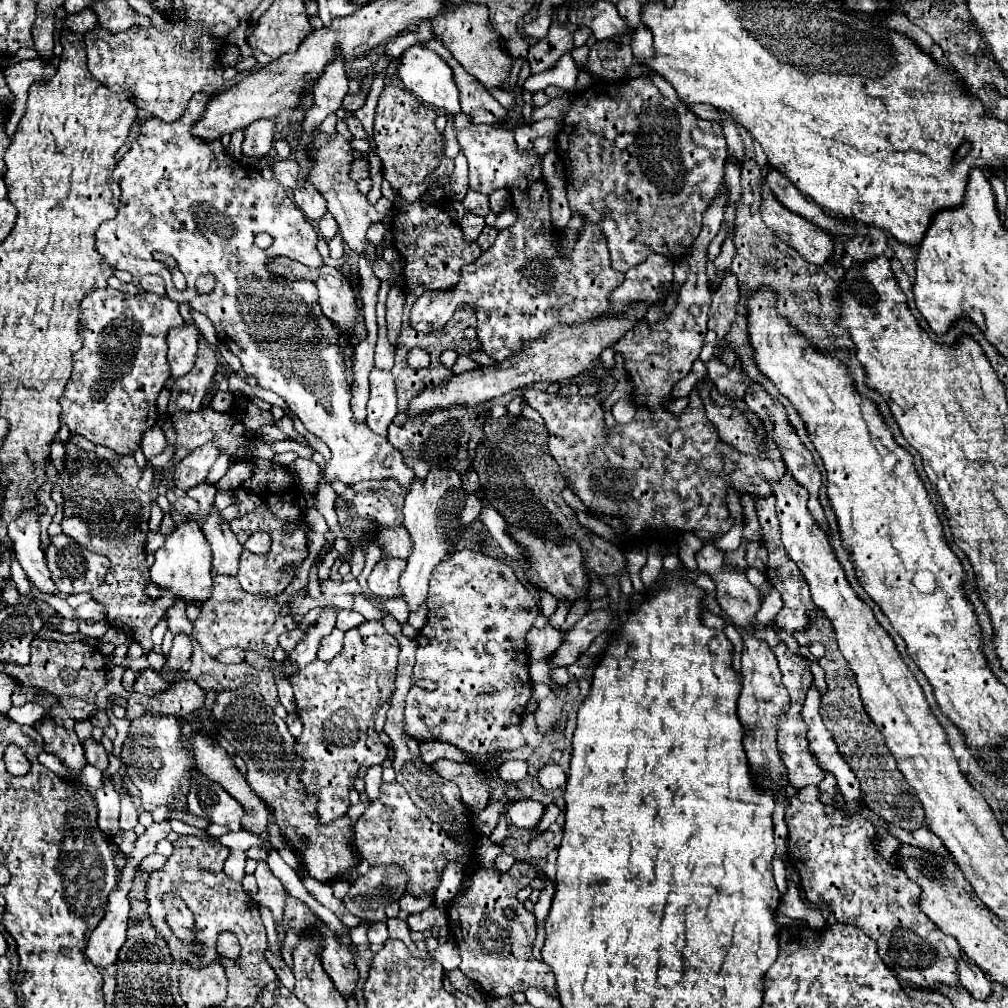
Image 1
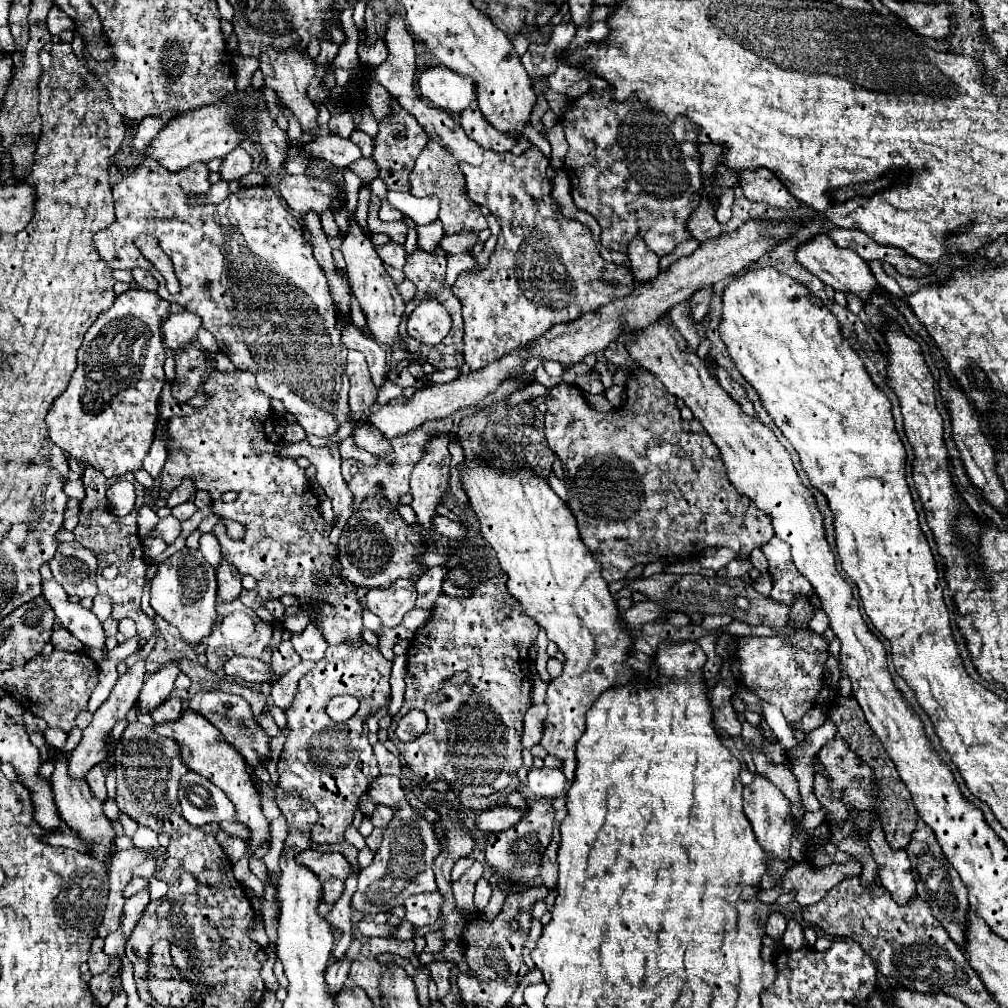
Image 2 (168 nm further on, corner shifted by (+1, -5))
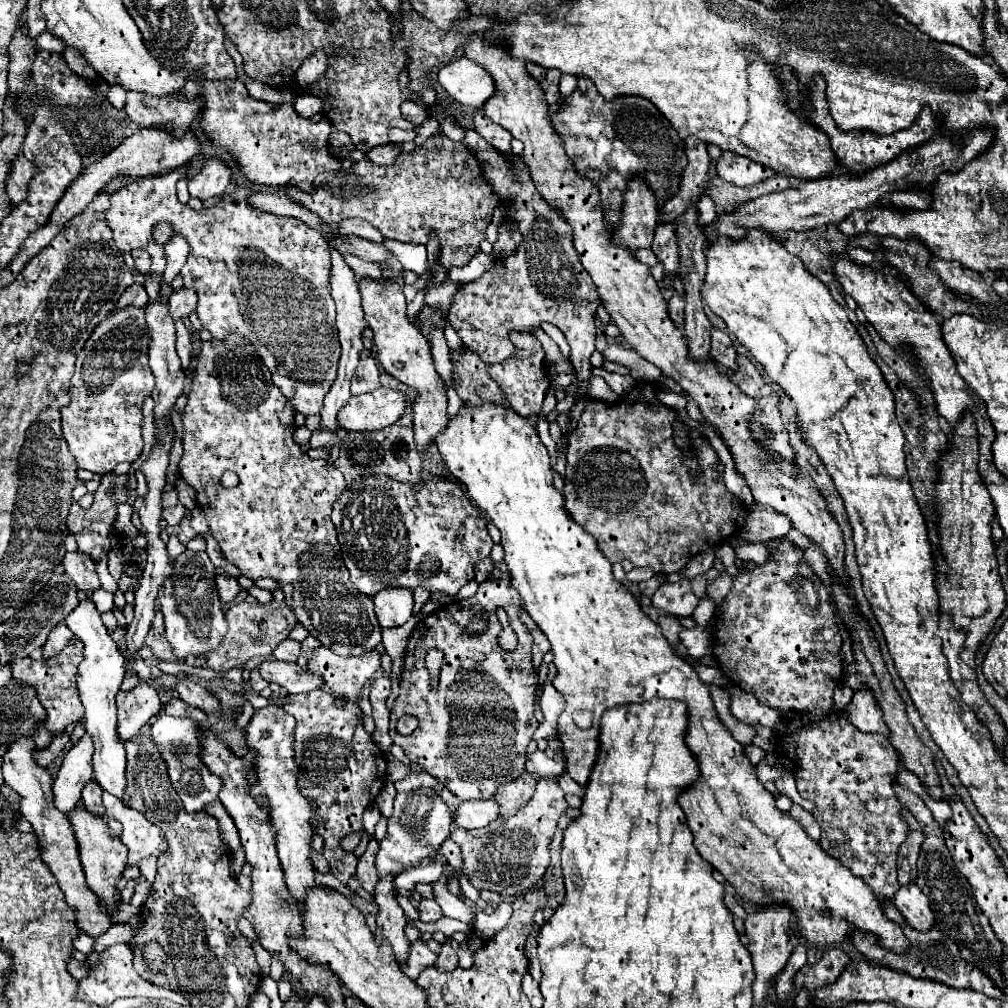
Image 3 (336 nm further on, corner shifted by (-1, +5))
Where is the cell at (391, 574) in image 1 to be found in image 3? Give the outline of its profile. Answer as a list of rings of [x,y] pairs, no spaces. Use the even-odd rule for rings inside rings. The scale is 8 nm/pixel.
[[[383,589],[373,597],[373,603],[383,629],[401,627],[413,615],[413,595],[409,589]]]

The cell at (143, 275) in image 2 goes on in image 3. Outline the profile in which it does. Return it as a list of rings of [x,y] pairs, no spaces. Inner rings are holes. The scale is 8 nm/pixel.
[[[135,249],[135,251],[131,251],[131,255],[133,255],[133,261],[135,261],[135,269],[139,273],[149,273],[149,267],[151,267],[149,255],[143,249]]]

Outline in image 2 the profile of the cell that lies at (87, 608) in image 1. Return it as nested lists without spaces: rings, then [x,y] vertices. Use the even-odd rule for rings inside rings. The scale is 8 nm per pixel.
[[[99,593],[99,595],[93,599],[93,607],[91,607],[91,611],[99,617],[101,623],[105,623],[105,621],[109,619],[109,615],[111,615],[111,599],[107,599],[105,595]]]

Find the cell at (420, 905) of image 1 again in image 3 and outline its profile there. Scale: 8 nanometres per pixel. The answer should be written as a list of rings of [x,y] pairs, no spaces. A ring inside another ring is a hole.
[[[423,899],[419,903],[419,919],[425,921],[425,923],[435,923],[437,919],[443,917],[443,911],[441,907],[435,903],[435,901],[429,901],[429,899]]]

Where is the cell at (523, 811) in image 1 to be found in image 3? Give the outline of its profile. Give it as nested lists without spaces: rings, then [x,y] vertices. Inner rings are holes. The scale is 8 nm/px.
[[[463,801],[455,811],[453,811],[453,823],[459,829],[479,829],[489,825],[493,819],[497,819],[497,801]]]

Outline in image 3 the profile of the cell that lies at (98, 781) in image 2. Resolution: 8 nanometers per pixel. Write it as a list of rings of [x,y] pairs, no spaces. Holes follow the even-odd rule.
[[[91,781],[89,785],[85,785],[85,789],[83,789],[83,795],[81,795],[81,807],[83,809],[87,809],[89,813],[93,813],[93,815],[99,815],[99,817],[105,817],[105,807],[103,807],[103,803],[101,803],[101,787],[95,783],[95,781]]]

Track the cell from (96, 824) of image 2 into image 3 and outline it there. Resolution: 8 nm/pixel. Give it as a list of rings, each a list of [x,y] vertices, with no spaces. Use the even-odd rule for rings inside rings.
[[[73,809],[73,813],[69,813],[69,821],[73,825],[73,831],[81,849],[81,863],[87,877],[87,885],[105,905],[107,915],[113,915],[115,907],[121,903],[117,881],[121,879],[121,873],[127,865],[127,849],[101,817],[89,817],[89,813],[81,813],[81,809]]]

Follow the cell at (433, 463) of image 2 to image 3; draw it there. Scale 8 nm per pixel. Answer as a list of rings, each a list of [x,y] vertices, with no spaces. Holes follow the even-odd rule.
[[[363,277],[359,281],[359,291],[363,295],[363,311],[365,319],[369,321],[369,327],[375,333],[375,347],[377,347],[377,359],[383,365],[383,369],[393,375],[403,385],[417,391],[417,397],[413,399],[413,425],[415,425],[415,443],[419,449],[425,449],[433,443],[433,437],[445,429],[449,417],[447,417],[447,395],[441,377],[435,371],[429,343],[421,335],[413,323],[405,317],[405,297],[403,289],[395,281],[373,281],[371,277]],[[397,365],[403,365],[401,369]]]

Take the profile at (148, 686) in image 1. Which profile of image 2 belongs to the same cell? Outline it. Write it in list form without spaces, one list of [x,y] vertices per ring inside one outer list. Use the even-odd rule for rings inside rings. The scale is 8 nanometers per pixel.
[[[167,699],[163,705],[159,705],[159,711],[153,709],[151,711],[151,717],[155,723],[163,723],[163,721],[173,721],[181,715],[181,709],[183,709],[183,701],[181,699]]]

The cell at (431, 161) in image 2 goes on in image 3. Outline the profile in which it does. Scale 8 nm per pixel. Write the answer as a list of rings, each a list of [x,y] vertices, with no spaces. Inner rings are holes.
[[[443,133],[429,137],[411,153],[401,153],[391,167],[361,161],[361,199],[341,199],[331,189],[317,187],[315,193],[297,193],[287,189],[289,199],[317,213],[329,227],[337,227],[343,219],[363,219],[377,227],[387,239],[401,243],[427,245],[429,235],[439,239],[439,263],[449,267],[465,267],[479,253],[485,229],[491,223],[493,209],[501,203],[499,195],[485,183],[479,163],[467,153],[463,143],[451,141]]]

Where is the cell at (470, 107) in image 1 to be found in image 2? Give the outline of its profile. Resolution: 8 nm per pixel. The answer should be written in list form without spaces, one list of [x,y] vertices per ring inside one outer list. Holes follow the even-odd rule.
[[[473,101],[463,113],[459,113],[459,123],[465,129],[465,133],[477,141],[481,147],[491,149],[491,151],[511,151],[511,147],[515,145],[515,137],[497,131],[479,111],[477,103]]]

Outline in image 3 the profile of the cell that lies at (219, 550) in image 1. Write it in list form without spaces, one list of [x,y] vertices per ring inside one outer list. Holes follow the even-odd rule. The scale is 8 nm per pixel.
[[[219,575],[219,577],[215,579],[215,583],[217,583],[217,591],[219,591],[219,597],[221,597],[223,603],[233,601],[233,599],[239,595],[239,591],[241,591],[237,579],[233,579],[233,577]]]

